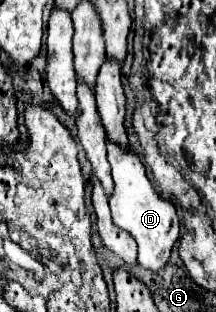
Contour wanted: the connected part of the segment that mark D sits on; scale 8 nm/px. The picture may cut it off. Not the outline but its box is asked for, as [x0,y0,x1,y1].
[106,137,180,271]

